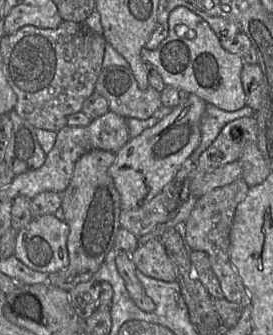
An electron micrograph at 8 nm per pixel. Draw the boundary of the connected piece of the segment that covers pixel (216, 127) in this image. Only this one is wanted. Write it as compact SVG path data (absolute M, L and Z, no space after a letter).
M206 104L204 114L201 119L200 143L190 157L191 163L194 165L197 164L201 153L214 142L226 124L242 117L253 116L254 114L255 111L247 105L234 112L228 112L211 104Z

